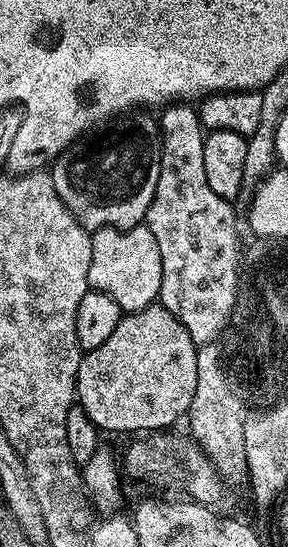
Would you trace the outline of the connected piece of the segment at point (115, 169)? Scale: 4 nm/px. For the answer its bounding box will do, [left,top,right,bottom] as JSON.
[49,110,162,230]

